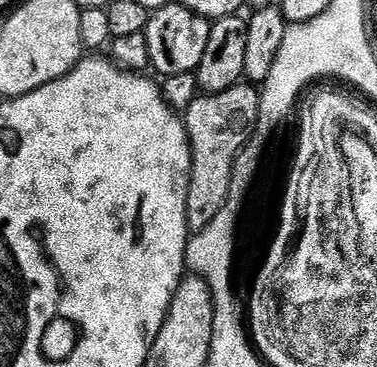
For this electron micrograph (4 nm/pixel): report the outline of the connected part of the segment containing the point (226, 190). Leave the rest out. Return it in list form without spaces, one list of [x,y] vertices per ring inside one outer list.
[[[241,83],[221,93],[204,93],[188,105],[182,120],[192,145],[192,174],[186,199],[186,219],[192,231],[205,229],[223,213],[234,187],[236,161],[260,125],[260,89],[252,83]]]

